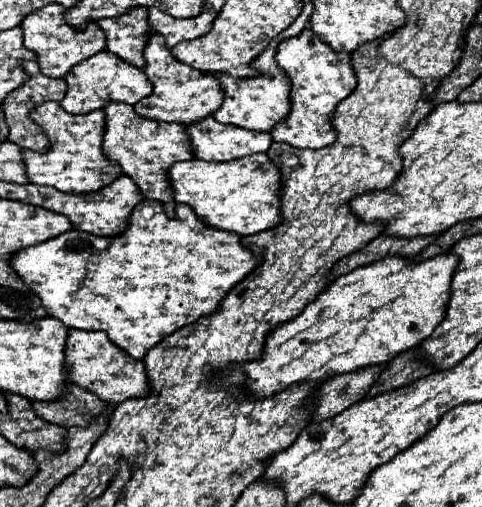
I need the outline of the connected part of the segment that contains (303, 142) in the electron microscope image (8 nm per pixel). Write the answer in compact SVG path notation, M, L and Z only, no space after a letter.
M302 30L302 34L288 38L278 46L276 60L292 82L292 112L284 122L274 126L270 132L272 138L294 148L326 148L336 142L336 130L330 116L334 116L336 106L348 98L358 84L350 54L336 54L330 46L324 46L312 30Z

